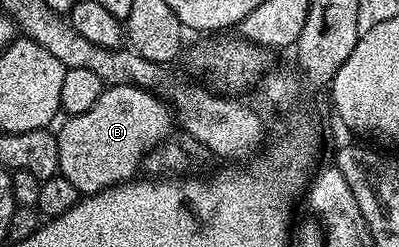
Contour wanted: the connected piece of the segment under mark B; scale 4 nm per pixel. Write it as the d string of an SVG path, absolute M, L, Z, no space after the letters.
M110 85L95 99L91 111L72 114L69 122L56 130L60 176L71 179L83 195L134 180L145 156L175 129L174 110L155 94L138 85Z

